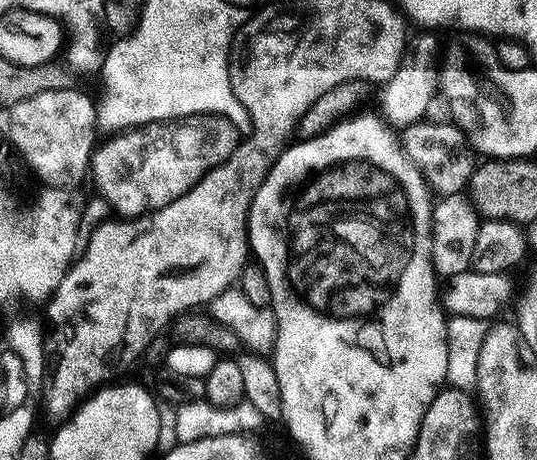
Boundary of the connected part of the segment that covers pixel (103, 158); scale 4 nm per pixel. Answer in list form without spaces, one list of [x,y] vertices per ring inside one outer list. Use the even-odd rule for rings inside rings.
[[[194,117],[189,121],[147,123],[144,127],[111,134],[107,139],[110,139],[107,143],[99,142],[95,146],[88,168],[89,174],[92,179],[94,175],[94,183],[98,186],[97,194],[106,199],[110,208],[119,216],[137,217],[164,209],[164,205],[172,205],[176,197],[188,193],[188,189],[192,189],[200,177],[223,163],[238,148],[240,135],[225,119]]]

